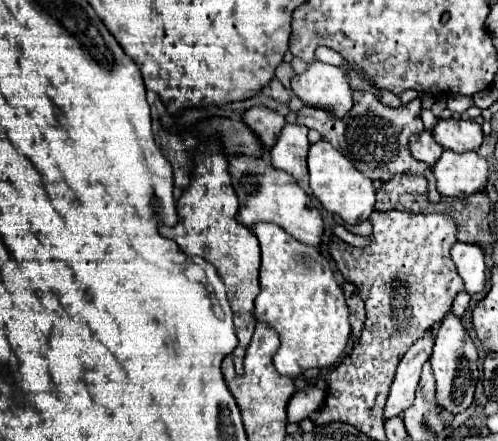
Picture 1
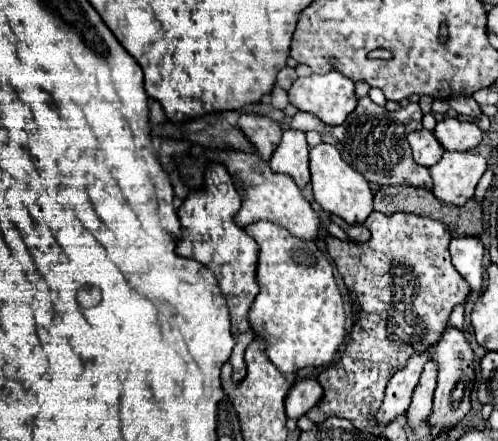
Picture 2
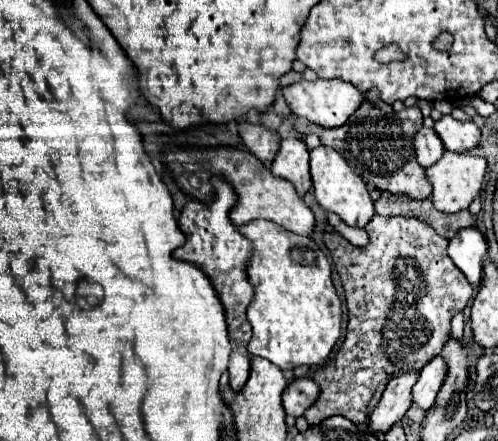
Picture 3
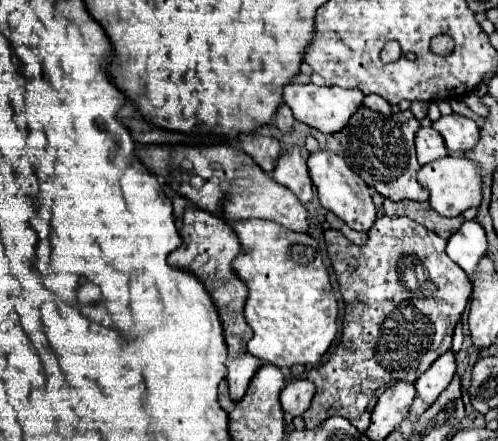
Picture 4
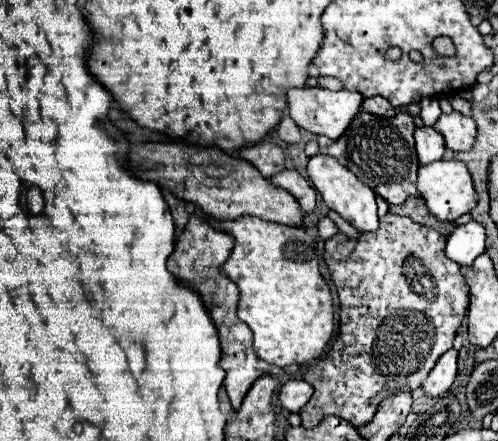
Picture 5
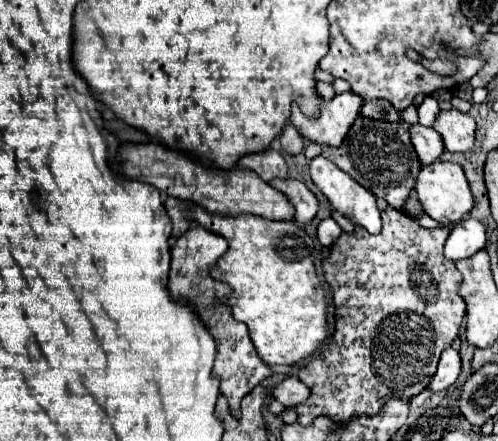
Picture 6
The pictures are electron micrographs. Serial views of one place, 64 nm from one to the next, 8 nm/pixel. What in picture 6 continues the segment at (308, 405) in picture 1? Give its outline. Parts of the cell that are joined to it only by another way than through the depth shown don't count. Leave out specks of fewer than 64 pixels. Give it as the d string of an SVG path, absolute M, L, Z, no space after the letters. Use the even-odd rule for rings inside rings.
M286 376L280 384L272 388L272 396L286 408L294 408L310 396L310 388L298 380L298 376Z

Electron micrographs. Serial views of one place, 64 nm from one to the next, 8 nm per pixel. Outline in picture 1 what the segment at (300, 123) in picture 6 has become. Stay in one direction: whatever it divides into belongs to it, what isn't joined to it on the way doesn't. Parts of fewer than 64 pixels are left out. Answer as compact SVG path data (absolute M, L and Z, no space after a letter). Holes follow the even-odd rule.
M314 62L304 74L296 74L292 92L306 106L322 108L334 118L344 118L352 108L352 88L346 72L324 62Z

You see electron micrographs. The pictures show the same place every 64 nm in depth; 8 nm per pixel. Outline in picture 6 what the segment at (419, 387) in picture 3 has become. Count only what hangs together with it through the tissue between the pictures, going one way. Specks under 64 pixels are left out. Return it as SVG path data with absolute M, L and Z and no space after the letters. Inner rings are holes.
M446 348L440 356L440 364L438 364L438 370L436 370L436 376L432 378L430 382L430 390L432 392L440 392L440 390L446 390L448 386L452 386L460 374L460 368L462 368L462 360L460 360L460 354L452 348Z

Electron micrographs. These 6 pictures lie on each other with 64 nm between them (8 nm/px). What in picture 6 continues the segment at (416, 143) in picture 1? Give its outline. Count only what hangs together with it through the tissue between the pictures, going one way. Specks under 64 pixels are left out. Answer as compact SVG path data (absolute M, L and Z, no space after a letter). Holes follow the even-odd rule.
M414 124L410 128L410 140L412 140L414 150L418 152L418 158L424 166L436 162L440 158L440 154L444 152L444 144L440 140L440 134L436 134L434 128Z

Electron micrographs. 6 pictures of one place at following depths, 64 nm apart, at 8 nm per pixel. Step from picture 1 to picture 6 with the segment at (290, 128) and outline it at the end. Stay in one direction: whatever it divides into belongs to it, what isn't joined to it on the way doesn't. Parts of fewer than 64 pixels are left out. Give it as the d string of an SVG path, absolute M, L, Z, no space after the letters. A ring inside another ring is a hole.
M272 180L270 182L272 188L276 188L278 192L282 192L294 206L294 220L302 226L308 226L316 212L318 212L318 200L316 196L304 186L304 182L298 180Z

